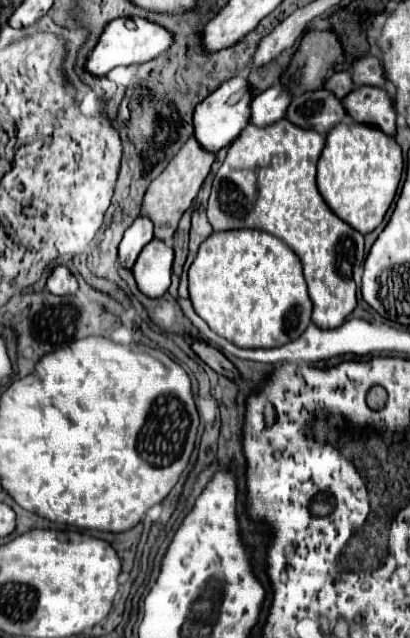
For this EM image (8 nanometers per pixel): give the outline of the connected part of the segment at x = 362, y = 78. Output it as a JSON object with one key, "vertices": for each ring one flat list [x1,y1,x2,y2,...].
{"vertices":[[364,56,352,66,352,80,356,84,368,84,368,86,386,86,386,74,382,68,382,62,376,56]]}

